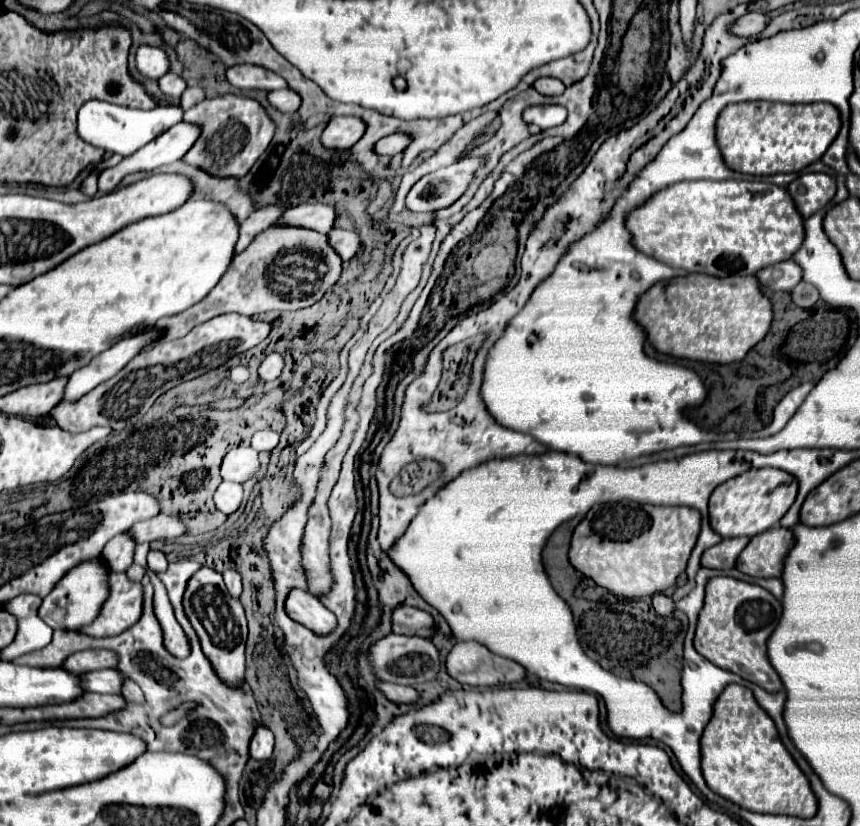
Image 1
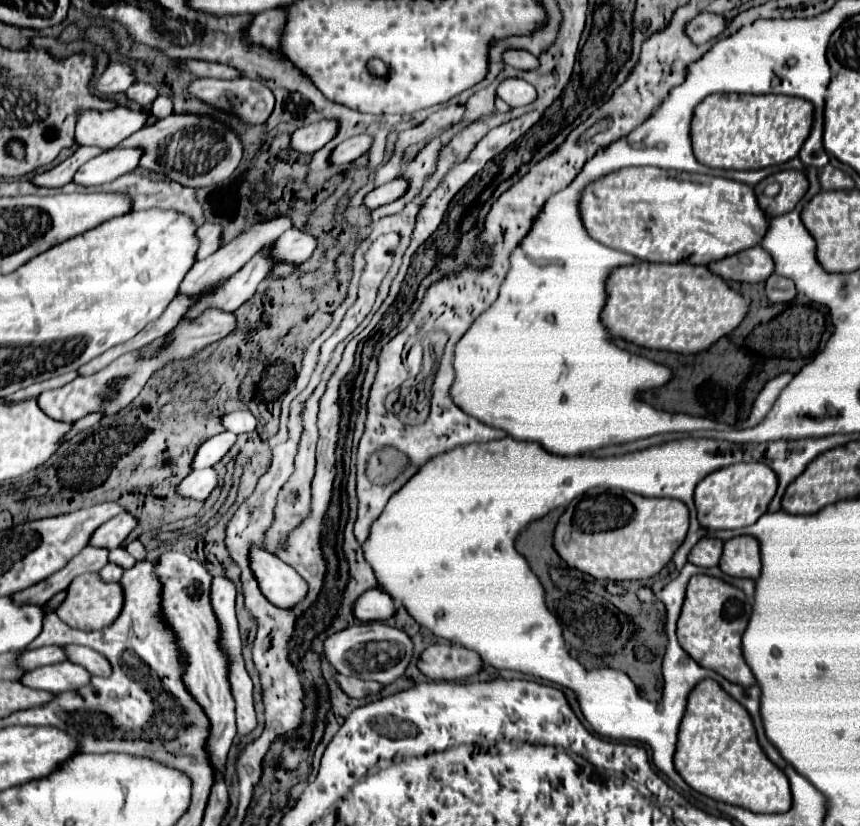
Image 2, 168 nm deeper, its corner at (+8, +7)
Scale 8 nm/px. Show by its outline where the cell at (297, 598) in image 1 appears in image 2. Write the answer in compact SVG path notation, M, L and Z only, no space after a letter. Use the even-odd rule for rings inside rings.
M251 545L249 555L251 571L259 583L261 593L279 607L293 607L307 593L307 583L303 577L287 563L283 563L277 555L261 549L259 545Z

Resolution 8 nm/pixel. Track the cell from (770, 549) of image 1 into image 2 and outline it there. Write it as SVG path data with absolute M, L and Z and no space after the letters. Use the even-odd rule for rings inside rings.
M741 535L725 541L719 569L731 577L757 579L761 573L759 543L751 535Z

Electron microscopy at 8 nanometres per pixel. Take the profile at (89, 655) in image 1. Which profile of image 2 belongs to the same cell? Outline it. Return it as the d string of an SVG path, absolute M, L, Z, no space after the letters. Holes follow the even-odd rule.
M39 647L39 649L31 649L31 651L21 653L19 661L15 661L15 663L23 671L31 671L41 665L53 665L59 661L65 661L65 653L61 647Z

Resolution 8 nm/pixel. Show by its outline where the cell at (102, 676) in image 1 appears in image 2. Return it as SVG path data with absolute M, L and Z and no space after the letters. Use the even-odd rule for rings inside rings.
M61 661L59 665L43 665L41 669L27 671L19 681L31 689L39 691L49 691L49 693L63 693L73 689L81 689L83 685L89 683L89 673L81 665Z

